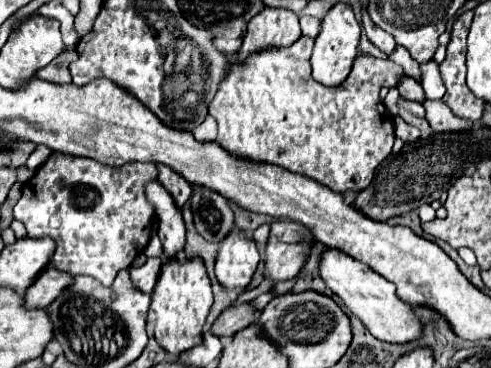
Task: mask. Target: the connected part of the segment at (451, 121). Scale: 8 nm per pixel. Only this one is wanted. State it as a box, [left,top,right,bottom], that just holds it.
[425,100,473,132]

